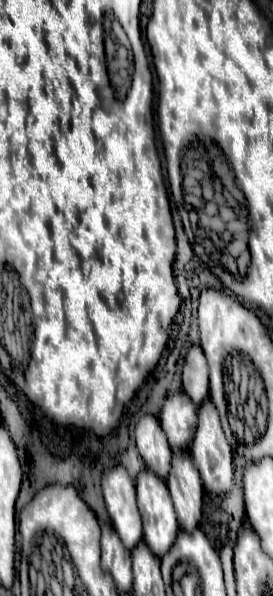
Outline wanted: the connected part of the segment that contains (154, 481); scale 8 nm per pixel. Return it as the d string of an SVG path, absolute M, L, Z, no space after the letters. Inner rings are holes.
M144 469L136 479L136 493L144 523L144 543L148 543L148 549L156 557L162 557L168 553L168 547L172 547L180 531L168 487L160 477Z

